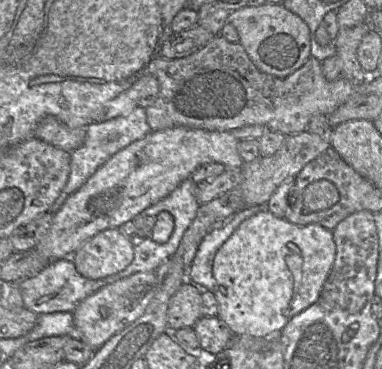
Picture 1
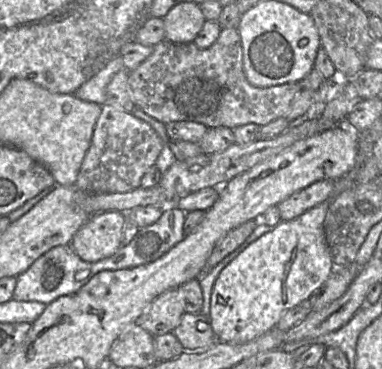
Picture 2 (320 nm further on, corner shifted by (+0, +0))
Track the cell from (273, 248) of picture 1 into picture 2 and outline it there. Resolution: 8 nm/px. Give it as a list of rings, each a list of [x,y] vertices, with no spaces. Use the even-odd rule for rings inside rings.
[[[318,205],[293,220],[281,221],[272,231],[252,242],[219,273],[210,298],[210,322],[217,340],[242,344],[255,339],[275,327],[287,310],[307,300],[327,280],[335,267],[324,232],[328,205]]]

